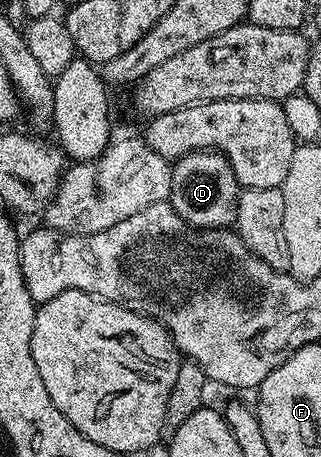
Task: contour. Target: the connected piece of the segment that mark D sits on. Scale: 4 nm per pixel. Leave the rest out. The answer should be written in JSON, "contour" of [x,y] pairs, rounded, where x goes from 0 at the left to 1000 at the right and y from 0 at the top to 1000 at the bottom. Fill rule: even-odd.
{"contour":[[[679,330],[586,333],[536,359],[536,425],[530,431],[536,457],[604,499],[713,497],[732,484],[735,438],[748,431],[751,418],[748,405],[735,398],[723,359]]]}

